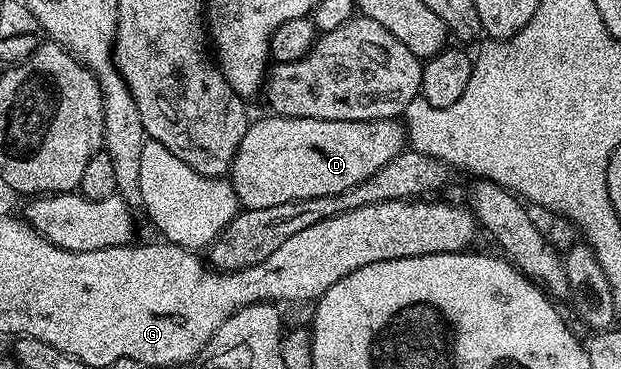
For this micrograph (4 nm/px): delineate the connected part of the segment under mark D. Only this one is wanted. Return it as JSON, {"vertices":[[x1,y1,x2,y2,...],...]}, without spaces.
{"vertices":[[265,114,262,120,254,119,239,142,239,150,233,159,231,183,237,203,242,209,263,210,263,206,283,206,283,202,295,202,320,196,338,196,361,184,371,174,383,170,391,158,406,147,407,131,400,119,392,120,324,120,323,118,291,118]]}

